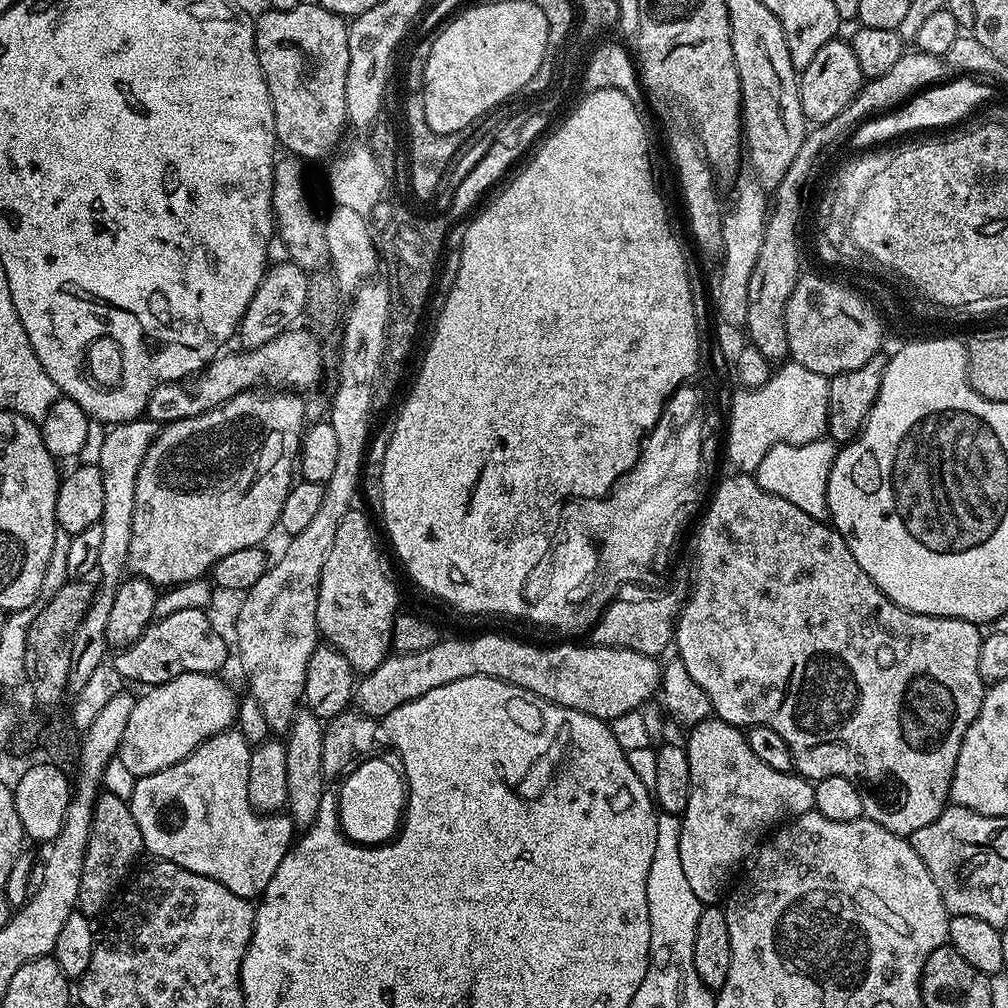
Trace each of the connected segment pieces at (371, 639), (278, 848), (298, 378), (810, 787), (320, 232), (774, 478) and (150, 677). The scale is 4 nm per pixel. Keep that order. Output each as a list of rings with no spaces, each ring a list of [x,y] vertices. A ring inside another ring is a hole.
[[[367,511],[348,512],[335,531],[334,546],[326,564],[322,567],[318,586],[317,630],[327,643],[336,648],[350,662],[350,666],[360,674],[375,670],[390,655],[392,648],[392,627],[400,607],[400,596],[396,593],[396,584],[384,565],[384,556],[380,553],[380,540],[368,521]]]
[[[229,730],[214,734],[182,762],[139,777],[130,803],[134,822],[138,822],[138,830],[142,830],[144,847],[149,853],[153,852],[153,857],[174,862],[194,874],[214,878],[214,882],[222,882],[233,894],[255,901],[263,896],[266,886],[270,886],[270,878],[274,878],[274,870],[282,866],[282,858],[290,851],[294,843],[294,825],[291,816],[257,812],[250,802],[251,753],[252,748],[240,732]]]
[[[289,330],[266,342],[266,346],[235,350],[227,356],[221,354],[208,365],[203,374],[193,375],[183,380],[171,380],[168,384],[160,384],[153,390],[148,399],[147,419],[157,426],[173,424],[175,420],[185,420],[217,408],[240,392],[255,389],[265,380],[268,386],[287,386],[292,390],[312,388],[320,380],[320,371],[324,368],[324,360],[320,357],[320,348],[312,341],[308,332]]]
[[[709,718],[700,724],[691,725],[689,732],[692,733],[686,739],[686,747],[690,762],[690,794],[680,825],[682,870],[701,905],[712,906],[725,895],[726,889],[733,883],[732,875],[736,867],[757,851],[765,834],[771,833],[792,817],[815,809],[816,790],[813,781],[792,772],[779,772],[774,770],[774,766],[762,762],[762,758],[750,750],[745,733],[737,725],[728,724],[719,718]]]
[[[284,154],[276,161],[272,179],[272,215],[278,229],[278,240],[288,251],[287,259],[298,265],[303,272],[310,273],[329,263],[326,246],[325,217],[316,213],[316,204],[308,193],[308,176],[304,173],[305,161],[299,156]]]
[[[821,438],[806,445],[776,444],[758,463],[754,473],[758,486],[770,494],[778,494],[778,498],[786,498],[786,502],[794,502],[794,506],[806,510],[810,518],[827,521],[830,466],[834,466],[837,451],[838,445],[831,438]]]
[[[191,608],[153,619],[138,642],[115,653],[114,666],[121,681],[133,680],[143,686],[155,686],[170,682],[182,674],[219,673],[219,668],[228,660],[230,644],[216,633],[215,626],[208,621],[208,614],[203,608]]]

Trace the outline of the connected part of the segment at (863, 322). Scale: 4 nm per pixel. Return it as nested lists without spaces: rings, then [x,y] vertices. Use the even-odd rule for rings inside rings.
[[[800,275],[786,302],[786,334],[788,351],[797,364],[807,370],[834,377],[846,370],[866,366],[870,358],[881,351],[880,326],[867,304],[861,303],[851,292],[841,289],[838,282],[820,276]]]

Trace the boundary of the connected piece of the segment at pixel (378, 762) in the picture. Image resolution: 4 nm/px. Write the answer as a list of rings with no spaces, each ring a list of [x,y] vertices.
[[[375,756],[360,763],[341,781],[337,795],[337,816],[340,829],[348,840],[364,847],[389,843],[399,831],[406,808],[406,782],[403,775],[390,762]]]

